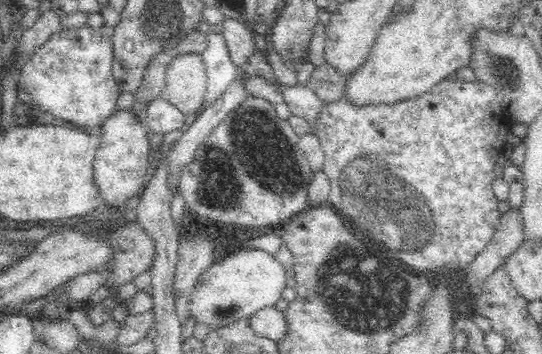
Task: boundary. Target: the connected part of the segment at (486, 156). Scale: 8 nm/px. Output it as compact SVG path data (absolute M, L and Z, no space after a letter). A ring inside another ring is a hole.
M443 79L425 94L415 95L409 99L399 99L393 103L378 101L377 103L353 103L351 99L344 97L335 102L323 103L319 116L313 122L313 134L317 136L325 153L325 162L322 164L323 172L329 177L329 198L333 204L333 210L341 215L347 226L355 233L357 230L371 234L373 240L381 242L381 246L389 248L395 258L405 262L411 272L432 276L437 270L445 270L445 266L461 267L467 269L473 262L475 255L485 250L497 232L502 213L497 209L499 201L491 183L495 180L493 168L497 166L497 160L503 155L506 148L507 132L510 130L509 118L500 105L496 90L479 81L463 81L457 79L451 81Z

